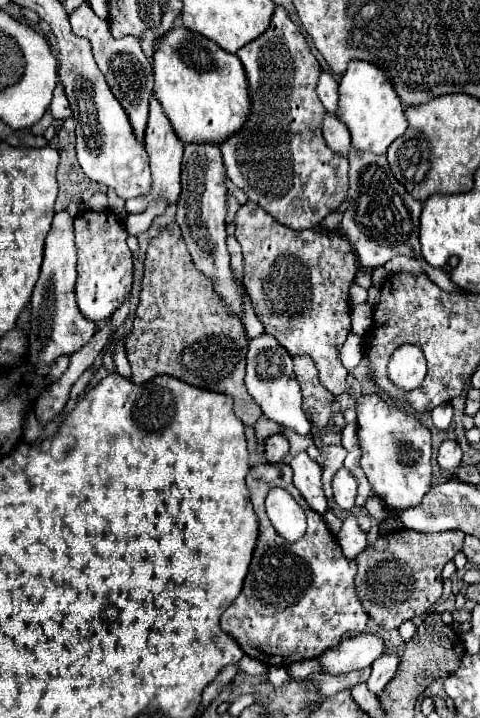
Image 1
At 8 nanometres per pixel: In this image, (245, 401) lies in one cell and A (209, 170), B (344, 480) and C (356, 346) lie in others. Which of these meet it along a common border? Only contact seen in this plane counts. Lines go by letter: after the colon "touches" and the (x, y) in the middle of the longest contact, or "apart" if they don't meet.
A: touches (209, 278)
B: apart
C: apart

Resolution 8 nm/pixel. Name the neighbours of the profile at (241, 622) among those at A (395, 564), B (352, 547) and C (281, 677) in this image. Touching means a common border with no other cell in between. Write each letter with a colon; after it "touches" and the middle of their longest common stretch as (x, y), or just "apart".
A: touches (355, 590)
B: touches (341, 550)
C: touches (278, 666)

